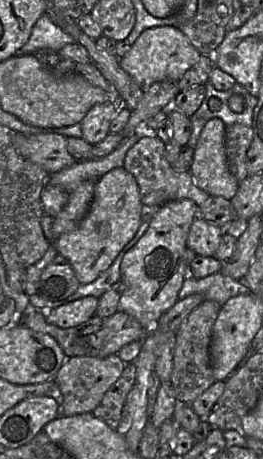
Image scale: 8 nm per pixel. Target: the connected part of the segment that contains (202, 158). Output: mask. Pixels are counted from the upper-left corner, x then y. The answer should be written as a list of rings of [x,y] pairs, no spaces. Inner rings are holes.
[[[212,118],[205,124],[194,147],[189,171],[199,188],[230,201],[239,182],[228,166],[225,133],[226,125],[220,118]]]

